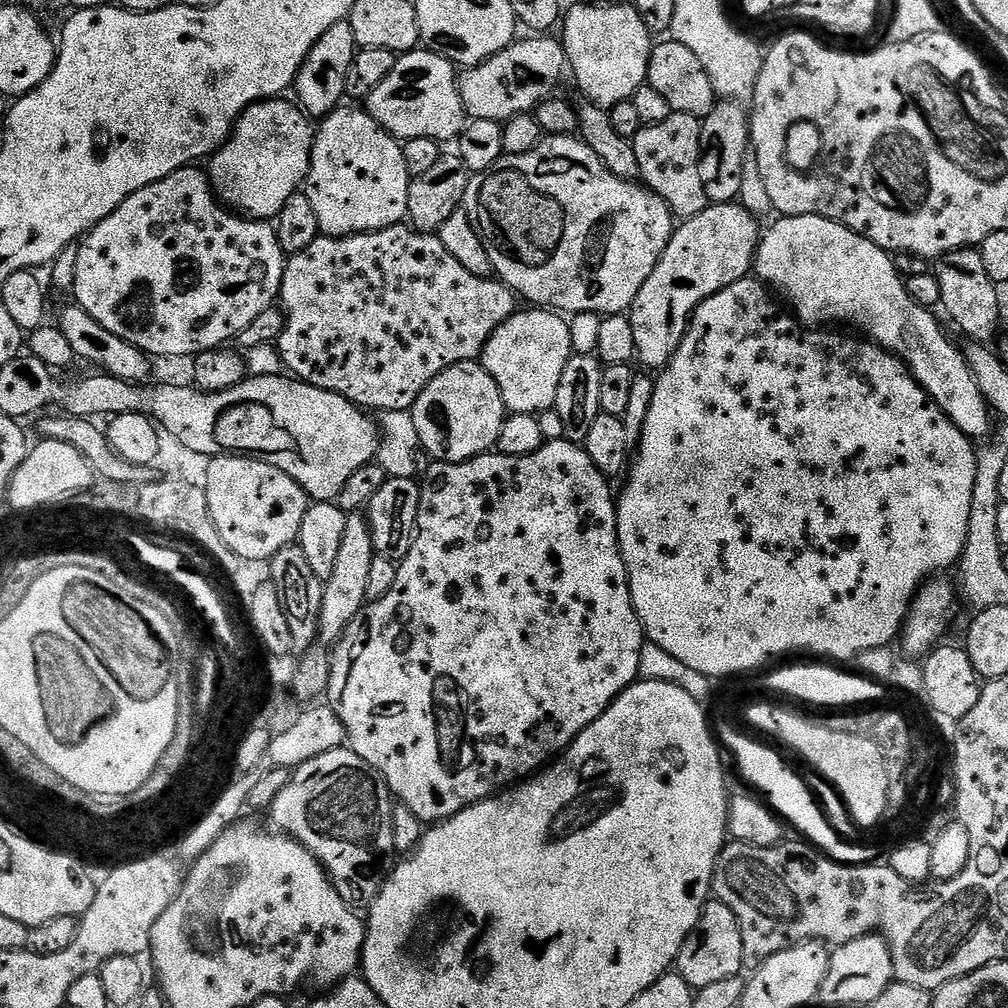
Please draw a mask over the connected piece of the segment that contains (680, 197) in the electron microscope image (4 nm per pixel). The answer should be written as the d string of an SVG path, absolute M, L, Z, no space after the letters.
M673 112L666 122L647 125L632 139L634 158L640 171L639 179L654 195L661 196L668 203L668 209L680 218L702 214L702 210L706 210L710 203L700 173L701 123L690 114Z

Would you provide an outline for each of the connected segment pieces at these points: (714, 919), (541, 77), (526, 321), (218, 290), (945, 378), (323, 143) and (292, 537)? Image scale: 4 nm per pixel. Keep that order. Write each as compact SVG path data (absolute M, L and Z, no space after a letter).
M715 898L709 899L698 918L698 926L690 930L674 968L693 990L705 988L714 982L722 982L722 978L734 978L743 973L746 961L742 950L742 930L730 906Z
M548 34L541 35L536 40L517 39L506 50L494 54L488 60L483 60L481 64L475 64L473 68L467 69L459 77L460 97L464 103L464 111L474 120L499 120L501 122L535 113L536 107L543 100L553 99L556 87L560 84L560 79L566 76L566 57L564 46L559 39L551 40L553 37Z
M539 306L533 307L532 312L517 310L486 342L482 353L482 363L498 382L498 390L504 399L505 409L509 413L530 412L539 414L556 407L556 395L558 394L558 382L562 382L562 370L566 370L566 362L574 355L572 348L572 332L563 315L552 310L545 310Z
M189 166L179 168L174 174L170 174L165 180L154 182L126 198L118 210L114 210L105 220L92 227L91 232L79 241L78 270L76 271L76 295L75 303L94 318L110 334L122 338L130 346L137 348L139 352L149 357L155 356L188 356L195 358L202 352L223 349L229 342L235 341L262 310L273 307L277 303L284 277L286 254L278 242L278 234L275 227L267 220L249 220L239 214L233 214L225 205L221 204L216 193L213 192L211 183L199 167Z
M786 216L777 221L769 232L767 229L761 235L754 272L769 289L775 290L781 297L784 295L792 303L791 311L796 319L805 328L813 330L821 326L844 326L840 324L853 324L861 328L864 331L861 333L867 339L903 360L904 365L912 371L912 377L924 388L929 400L952 419L958 430L970 438L986 435L992 428L994 416L986 398L982 398L982 390L978 390L978 382L974 382L974 374L966 362L961 345L956 345L944 333L943 326L936 321L935 311L924 308L914 302L914 298L910 298L897 261L874 242L833 220L821 216Z
M341 106L330 115L323 117L319 121L318 127L314 132L312 141L312 161L310 162L310 170L306 181L306 194L310 198L310 206L314 206L314 214L318 214L318 226L321 233L326 236L358 236L361 232L377 232L383 228L389 228L395 224L401 223L408 215L408 194L406 191L406 158L401 141L395 136L390 135L382 126L378 126L378 122L374 122L367 110L360 106L352 106L356 108L347 108Z
M214 456L209 464L212 465L208 468L208 477L202 480L209 514L230 550L244 562L271 561L278 550L297 543L302 518L310 503L310 497L300 489L298 482L251 456Z

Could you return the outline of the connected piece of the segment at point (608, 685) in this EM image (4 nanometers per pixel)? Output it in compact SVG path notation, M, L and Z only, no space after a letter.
M569 440L547 441L534 454L525 456L502 456L499 454L485 454L476 456L473 460L464 460L460 464L446 464L436 462L431 465L433 468L425 474L424 480L419 481L420 486L420 513L416 523L416 541L412 543L412 549L406 553L404 559L399 561L394 586L390 586L388 593L382 598L371 601L364 605L364 609L351 622L348 623L347 630L343 636L336 641L334 649L331 651L330 678L328 679L328 690L326 693L326 704L332 708L334 714L341 719L342 726L347 732L347 747L352 749L358 758L362 758L371 768L386 782L386 786L391 790L393 797L399 803L410 806L410 811L418 814L418 818L424 821L425 825L435 826L448 820L454 814L466 810L471 804L477 804L483 800L491 800L501 790L507 790L517 782L523 782L533 774L541 771L553 758L559 757L564 749L575 740L577 734L586 730L605 710L607 710L618 697L631 684L637 683L640 676L640 655L642 646L646 642L644 628L640 625L638 614L632 605L632 595L628 585L628 571L624 565L624 559L620 553L620 543L618 542L618 530L616 529L616 505L614 492L609 477L603 476L590 462L590 454L579 444L571 444Z

